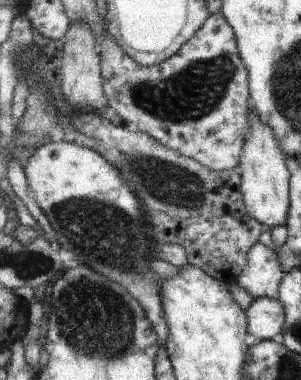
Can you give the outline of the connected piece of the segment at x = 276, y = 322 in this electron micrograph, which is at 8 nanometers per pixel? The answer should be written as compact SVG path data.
M252 299L244 311L244 317L246 317L246 333L260 340L272 339L282 331L284 325L284 309L278 300Z

